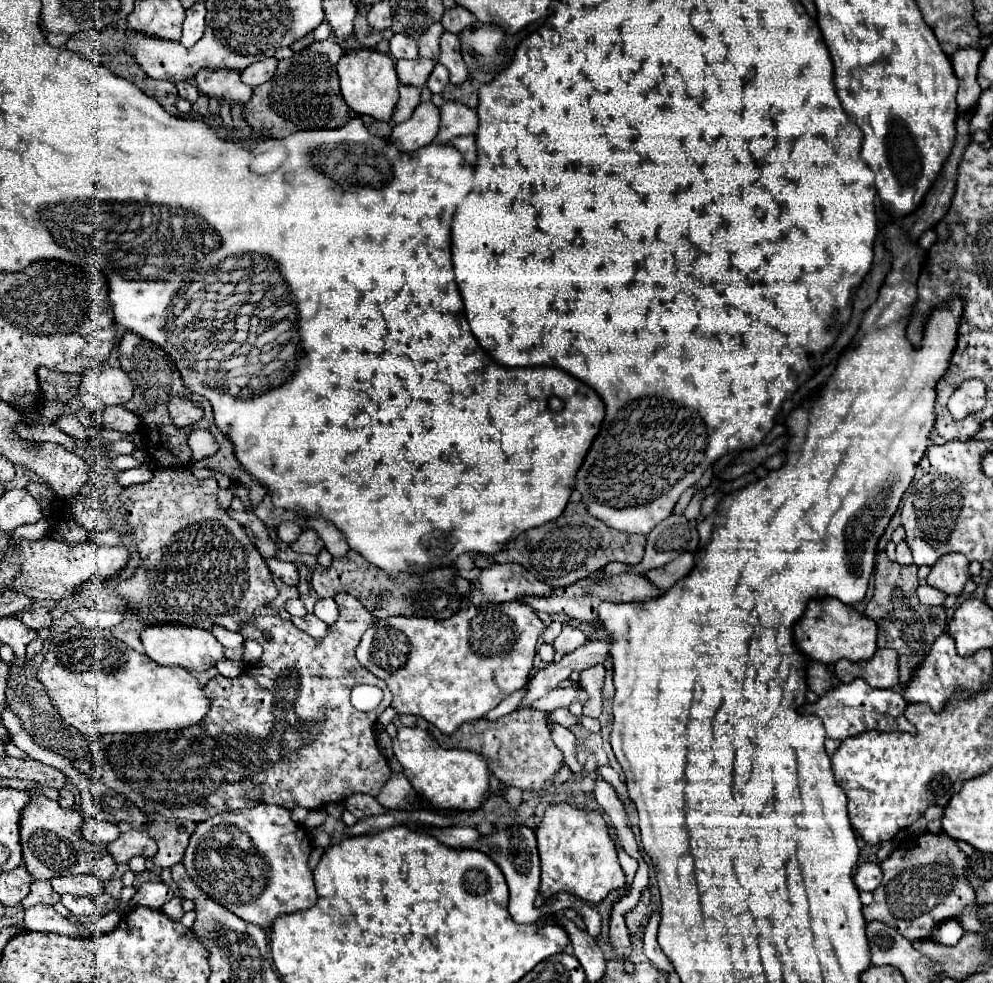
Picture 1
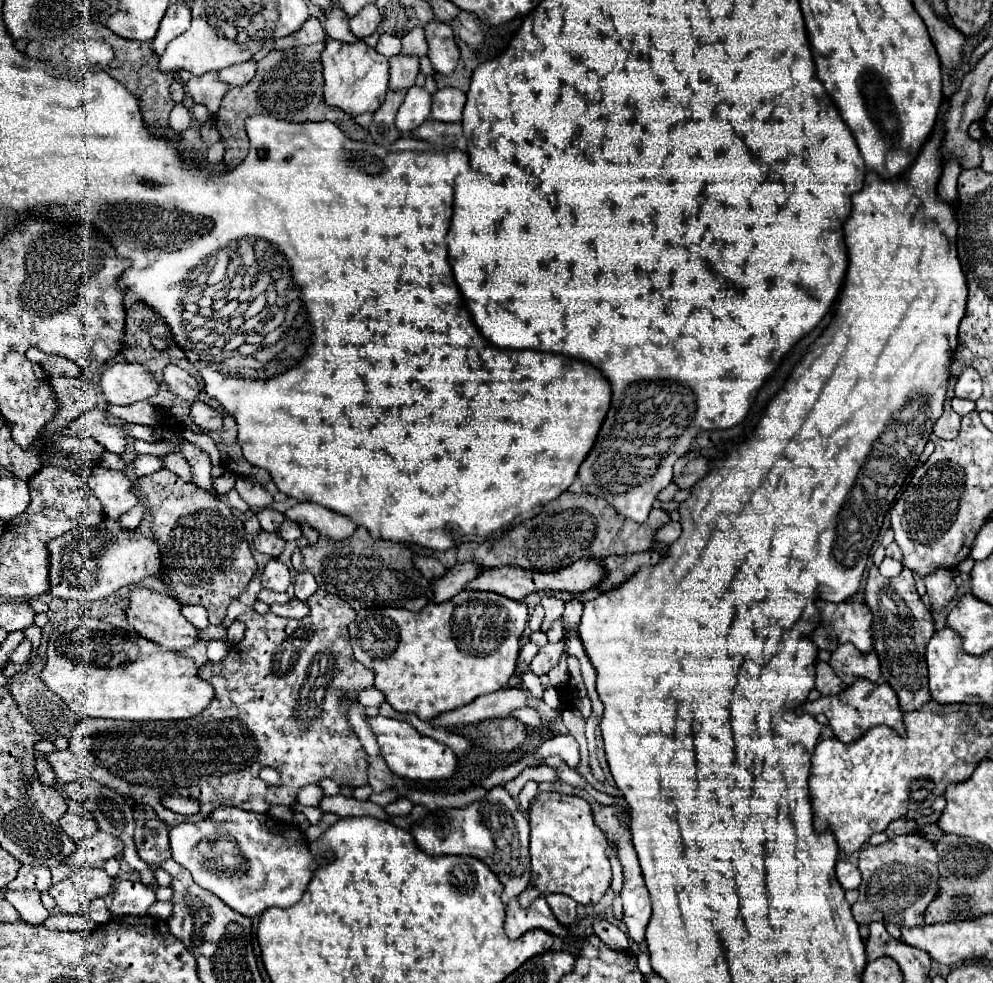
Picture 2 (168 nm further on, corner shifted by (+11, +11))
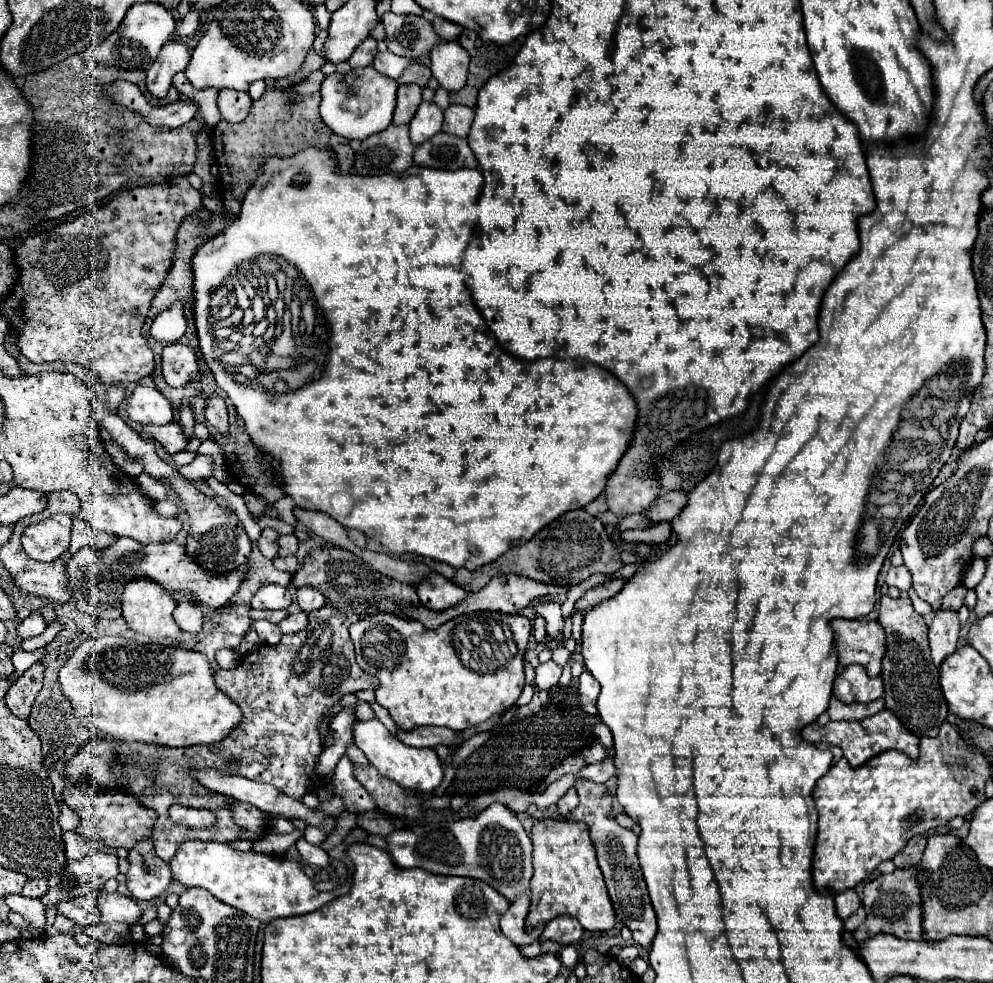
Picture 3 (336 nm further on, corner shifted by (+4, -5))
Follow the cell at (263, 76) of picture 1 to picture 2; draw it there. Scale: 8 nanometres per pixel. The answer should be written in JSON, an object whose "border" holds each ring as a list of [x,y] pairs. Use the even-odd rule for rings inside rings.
{"border":[[[247,60],[245,64],[233,64],[229,68],[223,68],[219,72],[219,80],[233,86],[241,86],[241,84],[247,84],[255,76],[255,70],[257,70],[257,62]]]}

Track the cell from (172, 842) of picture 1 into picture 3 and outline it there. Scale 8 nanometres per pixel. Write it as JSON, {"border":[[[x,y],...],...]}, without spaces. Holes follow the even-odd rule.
{"border":[[[142,840],[138,842],[130,854],[128,854],[128,862],[130,862],[130,868],[126,872],[126,886],[128,886],[128,892],[130,892],[130,898],[132,900],[154,900],[158,898],[166,888],[168,884],[172,882],[172,872],[168,868],[168,864],[164,864],[164,860],[160,860],[154,852],[154,844],[152,840]]]}

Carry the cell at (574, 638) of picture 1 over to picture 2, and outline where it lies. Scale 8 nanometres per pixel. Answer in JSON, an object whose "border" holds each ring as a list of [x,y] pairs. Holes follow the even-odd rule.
{"border":[[[543,596],[541,600],[543,608],[545,608],[545,620],[543,620],[543,626],[541,626],[541,632],[547,632],[549,626],[563,616],[563,610],[565,610],[565,602],[561,598],[555,598],[555,596]]]}

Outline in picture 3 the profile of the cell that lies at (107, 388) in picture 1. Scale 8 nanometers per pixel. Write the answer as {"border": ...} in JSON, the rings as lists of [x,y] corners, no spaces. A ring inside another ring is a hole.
{"border":[[[138,384],[128,396],[128,416],[142,424],[168,424],[172,422],[172,404],[152,386]]]}

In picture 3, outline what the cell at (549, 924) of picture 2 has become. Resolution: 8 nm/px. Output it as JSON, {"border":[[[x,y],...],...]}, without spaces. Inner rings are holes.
{"border":[[[524,892],[516,900],[510,902],[510,908],[500,916],[500,928],[508,940],[512,940],[516,946],[532,944],[534,940],[540,938],[542,926],[536,928],[534,932],[526,932],[525,920],[530,907],[530,894]]]}

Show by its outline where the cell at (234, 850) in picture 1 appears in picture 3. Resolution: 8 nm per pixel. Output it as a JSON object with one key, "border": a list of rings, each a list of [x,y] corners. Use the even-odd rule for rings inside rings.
{"border":[[[186,840],[172,858],[170,870],[174,880],[184,886],[204,888],[218,900],[250,914],[252,918],[258,918],[260,922],[308,914],[336,898],[336,892],[316,892],[300,862],[256,852],[238,852],[222,842]]]}

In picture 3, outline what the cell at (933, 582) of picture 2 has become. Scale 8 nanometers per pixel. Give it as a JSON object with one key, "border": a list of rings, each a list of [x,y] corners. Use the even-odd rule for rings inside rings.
{"border":[[[938,610],[928,628],[928,644],[936,668],[940,668],[948,654],[956,652],[958,634],[960,634],[958,614],[952,610]]]}

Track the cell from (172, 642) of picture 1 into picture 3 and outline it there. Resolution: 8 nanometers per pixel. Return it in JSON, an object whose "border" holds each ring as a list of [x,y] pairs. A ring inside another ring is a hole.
{"border":[[[148,578],[130,580],[128,586],[124,586],[122,616],[124,616],[126,624],[140,634],[146,634],[160,642],[166,638],[176,638],[180,634],[180,628],[178,628],[178,624],[174,624],[174,618],[172,618],[174,608],[176,608],[176,600],[168,592],[164,592],[164,588],[160,588],[160,584],[156,584],[154,580],[148,580]]]}

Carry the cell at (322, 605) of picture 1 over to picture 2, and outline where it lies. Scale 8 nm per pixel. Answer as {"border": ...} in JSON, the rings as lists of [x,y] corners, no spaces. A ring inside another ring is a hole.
{"border":[[[303,572],[303,574],[295,576],[295,598],[305,602],[311,594],[315,594],[315,590],[317,590],[317,582],[315,582],[313,574]]]}

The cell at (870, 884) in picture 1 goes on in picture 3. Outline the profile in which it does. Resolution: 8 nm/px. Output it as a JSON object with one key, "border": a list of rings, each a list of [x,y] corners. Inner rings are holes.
{"border":[[[856,890],[840,892],[838,896],[834,896],[834,902],[836,902],[836,914],[840,920],[846,920],[860,908],[860,898],[858,898]]]}

